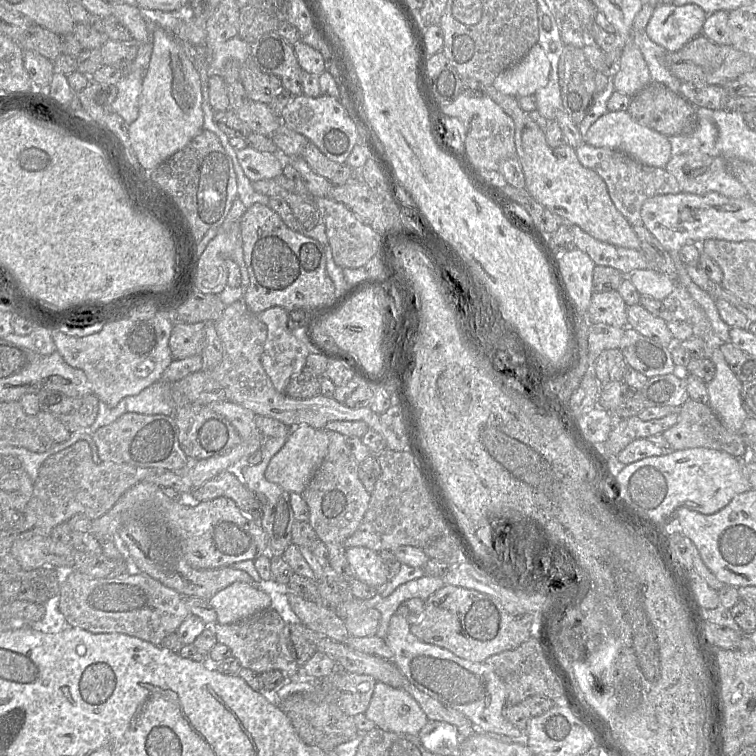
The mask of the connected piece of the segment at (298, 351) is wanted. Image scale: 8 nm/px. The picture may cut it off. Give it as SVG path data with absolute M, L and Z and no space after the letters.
M276 306L257 314L258 319L267 327L267 338L261 356L262 366L279 393L285 393L286 387L294 376L300 374L306 363L309 349L288 327L289 312Z

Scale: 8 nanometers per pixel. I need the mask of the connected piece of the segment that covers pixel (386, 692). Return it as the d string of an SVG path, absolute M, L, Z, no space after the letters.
M376 682L364 715L376 728L388 732L418 735L428 721L417 701L406 691Z

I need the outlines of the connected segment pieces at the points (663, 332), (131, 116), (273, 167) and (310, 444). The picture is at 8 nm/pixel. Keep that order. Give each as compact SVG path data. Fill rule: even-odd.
M640 304L627 307L627 319L630 328L643 336L659 341L671 352L675 340L663 319L654 316Z
M151 41L138 46L136 58L128 68L124 69L125 76L116 85L117 95L112 103L112 111L121 116L127 125L138 117L142 81L153 51Z
M249 146L235 151L244 174L251 182L274 179L283 172L284 159L278 153L259 152Z
M307 424L291 428L283 447L271 458L265 478L288 493L302 494L328 453L329 436L325 429L315 429Z

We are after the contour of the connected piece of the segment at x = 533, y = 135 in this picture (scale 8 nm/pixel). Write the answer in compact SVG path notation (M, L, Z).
M492 85L483 88L484 94L502 108L514 122L516 157L524 173L525 188L533 199L544 209L561 217L565 223L578 226L596 240L618 247L640 249L637 235L615 207L605 182L593 170L581 165L575 149L568 144L551 148L546 142L543 128L520 108L517 98L499 92Z

